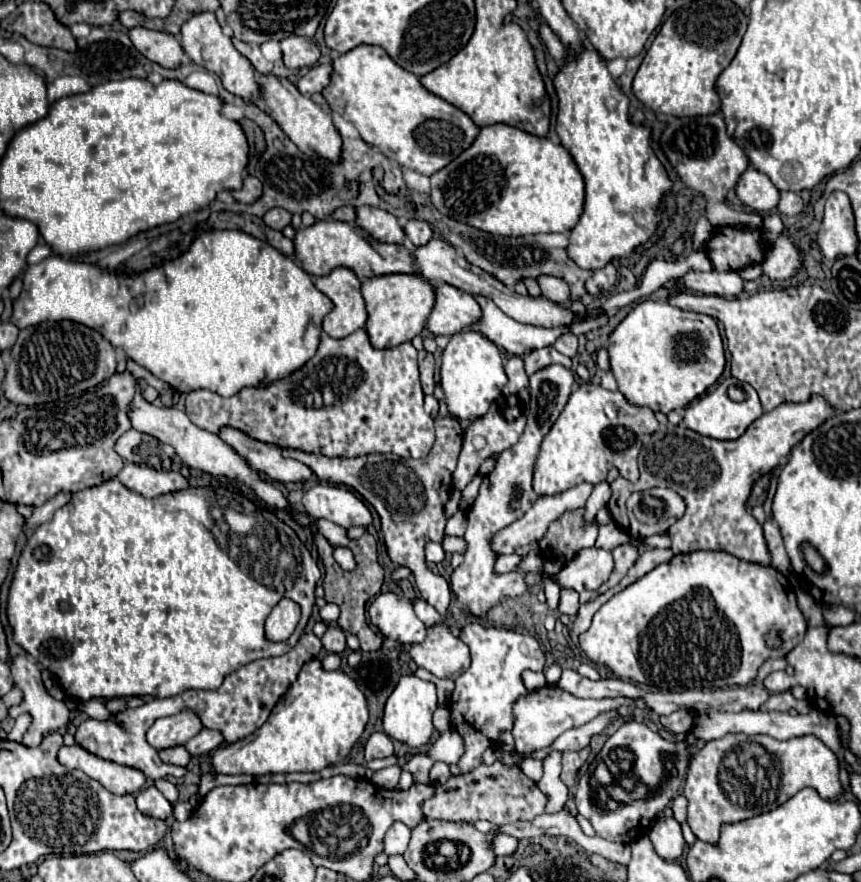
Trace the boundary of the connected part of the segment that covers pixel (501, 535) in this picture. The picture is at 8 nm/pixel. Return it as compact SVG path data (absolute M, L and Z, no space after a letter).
M582 482L562 494L556 494L556 496L540 496L534 506L520 518L516 520L514 524L510 524L508 528L504 528L502 532L498 532L494 538L492 538L492 550L496 550L496 554L520 554L520 556L526 556L530 550L538 550L540 546L540 540L544 538L550 522L558 520L564 512L570 512L570 510L578 510L586 504L590 492L592 492L594 484L588 484L588 482Z

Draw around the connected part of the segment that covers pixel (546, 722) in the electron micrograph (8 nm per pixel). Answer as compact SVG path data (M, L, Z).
M544 686L540 690L530 692L528 696L520 698L514 706L514 740L516 740L516 752L522 756L530 756L534 750L550 746L562 732L568 728L578 728L590 720L594 720L600 712L612 710L618 706L636 706L640 710L650 710L642 698L602 698L602 700L582 700L576 698L556 686Z

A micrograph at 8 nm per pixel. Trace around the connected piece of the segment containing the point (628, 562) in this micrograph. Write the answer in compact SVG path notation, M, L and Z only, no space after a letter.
M620 544L620 546L616 546L614 550L612 550L612 554L614 554L614 572L612 572L612 576L610 576L610 580L604 584L604 586L600 586L600 590L598 592L606 592L608 588L612 588L612 586L616 586L624 576L626 576L626 572L628 572L628 568L636 562L636 558L638 558L638 548L634 546L634 544Z

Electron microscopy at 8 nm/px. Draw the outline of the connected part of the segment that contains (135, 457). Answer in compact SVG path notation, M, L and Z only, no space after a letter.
M138 430L124 432L114 444L114 450L122 456L124 462L134 462L134 464L150 464L152 456L160 454L158 440Z

